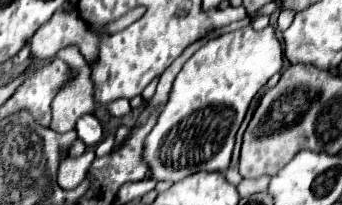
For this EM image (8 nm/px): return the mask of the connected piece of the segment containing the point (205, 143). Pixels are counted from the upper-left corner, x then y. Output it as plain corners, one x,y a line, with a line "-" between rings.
252,27
238,29
210,39
202,45
178,73
170,99
164,105
154,129
144,141
144,163
148,163
150,177
156,181
180,181
198,171
226,171
234,151
236,131
246,115
246,109
258,89
282,69
282,47
274,35
272,27
254,31

